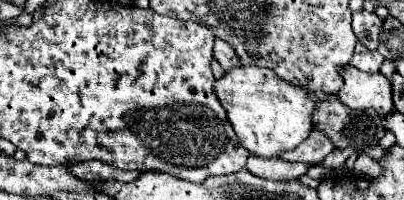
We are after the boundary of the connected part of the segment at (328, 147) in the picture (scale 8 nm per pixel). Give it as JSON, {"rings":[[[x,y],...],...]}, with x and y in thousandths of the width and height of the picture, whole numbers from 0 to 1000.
{"rings":[[[780,650],[760,700],[750,700],[750,730],[735,730],[730,750],[705,760],[700,800],[780,830],[780,820],[795,820],[804,780],[819,760],[824,760],[819,690],[809,690],[809,670],[800,670],[795,650]]]}

